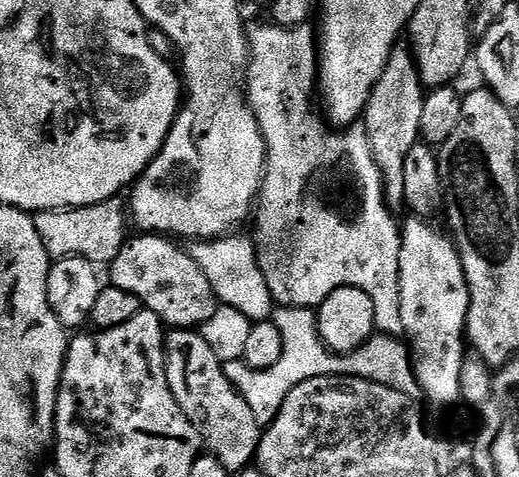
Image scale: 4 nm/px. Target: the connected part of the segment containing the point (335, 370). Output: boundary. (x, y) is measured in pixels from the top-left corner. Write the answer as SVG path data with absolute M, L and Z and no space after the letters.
M286 306L274 309L271 321L279 327L283 336L283 356L279 356L279 364L271 364L266 370L251 368L243 360L224 363L227 380L251 404L251 412L255 412L255 420L263 428L272 426L279 408L283 408L283 400L299 384L312 378L330 376L348 376L350 378L366 378L375 384L383 384L387 388L395 388L404 394L420 391L421 385L417 373L413 371L413 356L409 347L400 337L374 333L358 350L350 354L334 354L317 330L317 316L312 309L304 306Z

